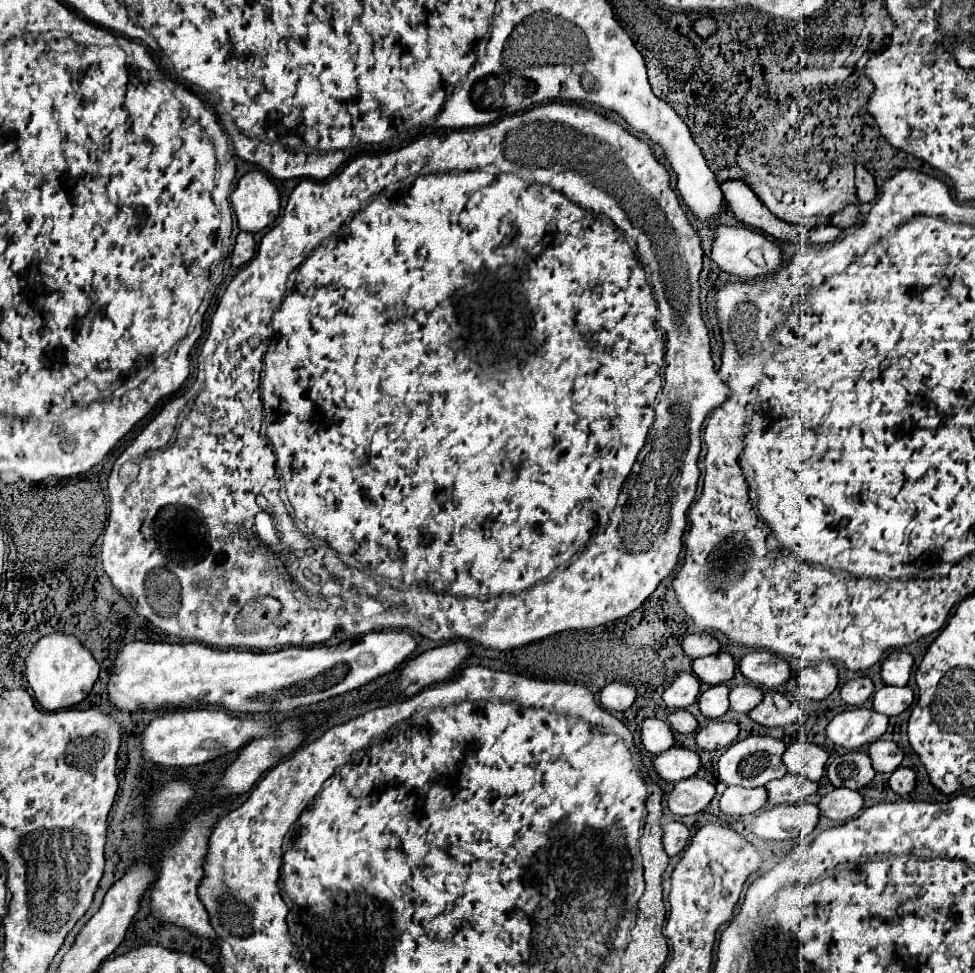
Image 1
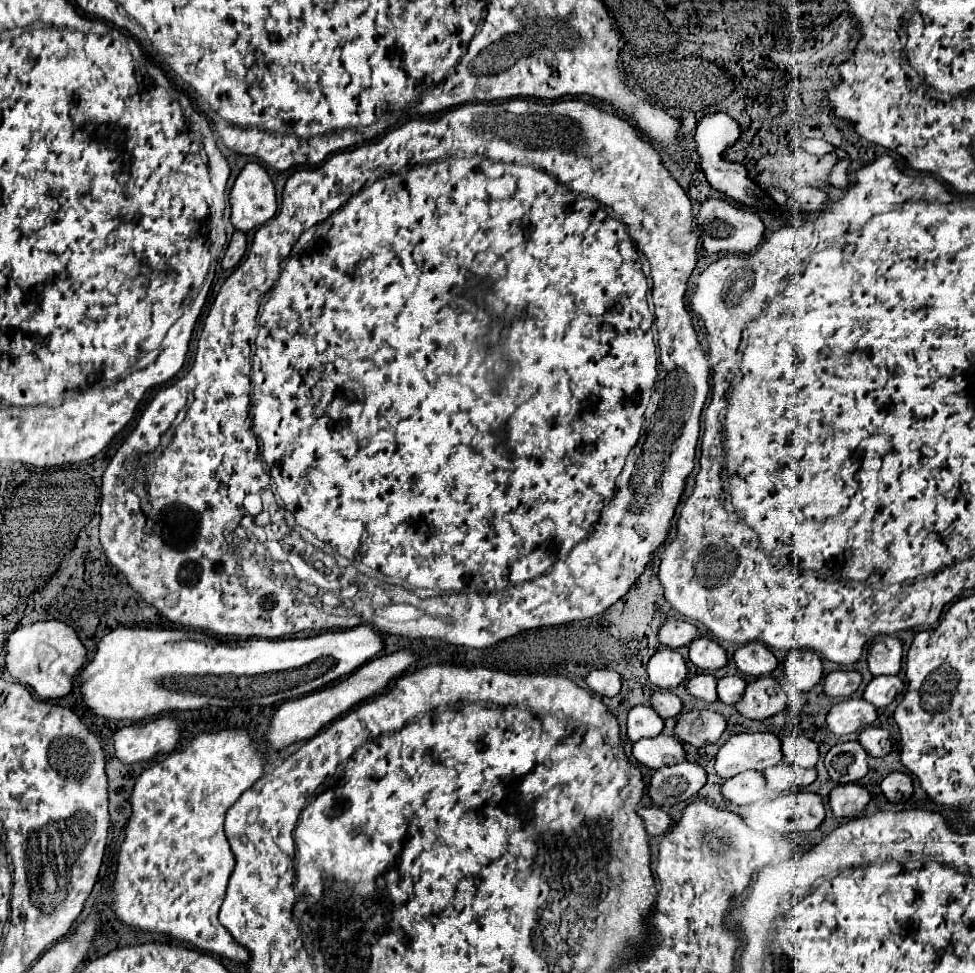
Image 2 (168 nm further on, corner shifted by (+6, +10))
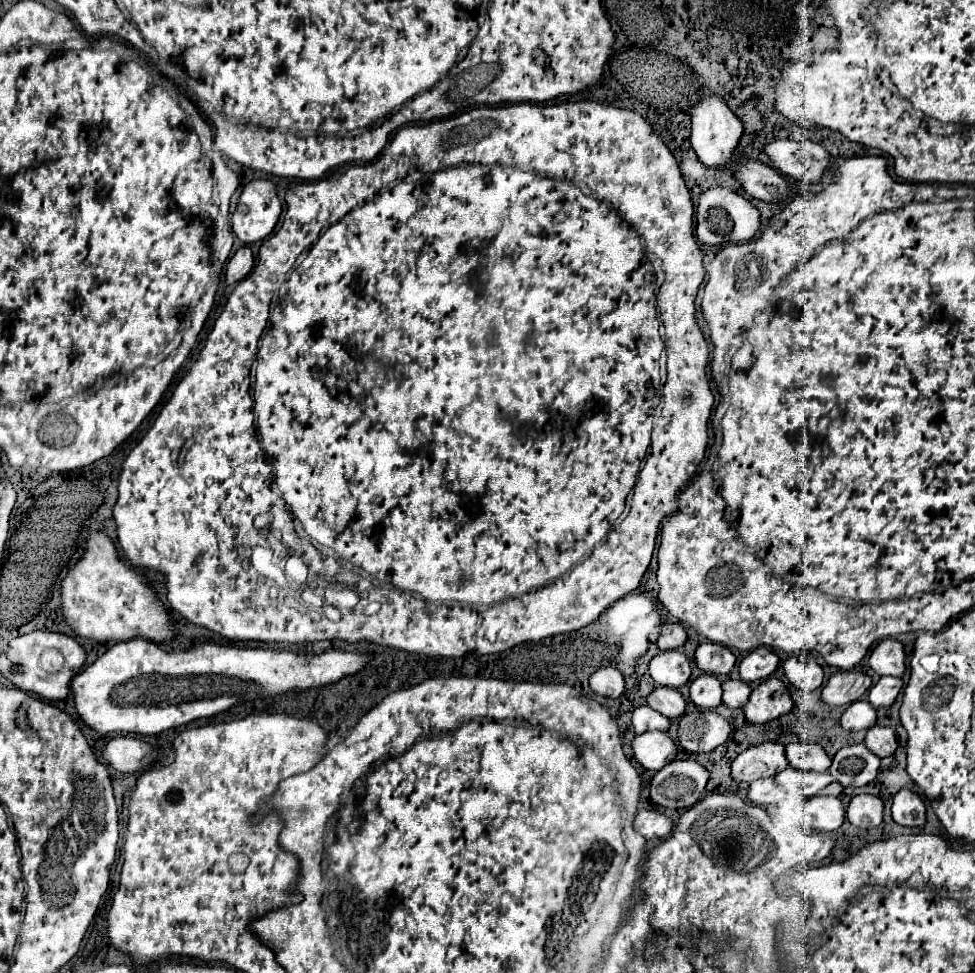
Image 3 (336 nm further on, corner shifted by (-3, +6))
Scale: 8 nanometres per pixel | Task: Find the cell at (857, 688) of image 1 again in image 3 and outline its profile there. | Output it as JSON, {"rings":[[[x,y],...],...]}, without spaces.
{"rings":[[[850,670],[850,672],[834,672],[822,688],[822,702],[828,706],[848,706],[862,698],[864,692],[872,686],[868,674]]]}

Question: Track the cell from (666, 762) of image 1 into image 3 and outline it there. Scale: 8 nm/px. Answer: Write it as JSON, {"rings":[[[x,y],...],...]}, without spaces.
{"rings":[[[644,732],[638,734],[632,740],[634,758],[646,768],[646,770],[660,770],[668,762],[676,758],[676,744],[666,732]]]}

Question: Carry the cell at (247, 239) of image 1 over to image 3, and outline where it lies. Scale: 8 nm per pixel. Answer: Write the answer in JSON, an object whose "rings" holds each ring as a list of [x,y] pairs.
{"rings":[[[242,246],[242,248],[230,258],[230,262],[228,262],[228,266],[226,266],[226,274],[224,274],[226,284],[236,284],[238,280],[244,280],[244,278],[250,274],[252,266],[254,266],[252,250],[250,250],[248,246]]]}

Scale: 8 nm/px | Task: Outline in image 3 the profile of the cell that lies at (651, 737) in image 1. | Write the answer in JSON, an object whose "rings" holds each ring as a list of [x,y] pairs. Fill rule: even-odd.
{"rings":[[[638,706],[632,712],[632,726],[636,730],[636,734],[648,732],[648,730],[668,730],[670,720],[658,712],[654,712],[650,706]],[[658,726],[666,726],[666,728],[658,728]]]}

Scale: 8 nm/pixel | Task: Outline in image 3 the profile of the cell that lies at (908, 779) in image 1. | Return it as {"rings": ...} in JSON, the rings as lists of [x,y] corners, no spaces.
{"rings":[[[900,790],[894,796],[892,818],[900,826],[922,826],[926,822],[926,806],[918,794]]]}

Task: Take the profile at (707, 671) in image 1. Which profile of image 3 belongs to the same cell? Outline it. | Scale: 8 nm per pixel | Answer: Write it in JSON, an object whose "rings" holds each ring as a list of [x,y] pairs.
{"rings":[[[704,642],[698,646],[696,650],[696,664],[700,670],[708,672],[708,674],[728,674],[734,668],[734,654],[722,646],[722,644],[712,644],[712,642]]]}

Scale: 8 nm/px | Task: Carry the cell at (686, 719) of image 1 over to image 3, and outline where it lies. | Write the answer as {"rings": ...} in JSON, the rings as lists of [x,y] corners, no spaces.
{"rings":[[[658,686],[650,696],[648,696],[648,706],[660,714],[664,714],[666,718],[678,718],[684,714],[686,702],[682,698],[682,694],[674,688],[664,688]]]}

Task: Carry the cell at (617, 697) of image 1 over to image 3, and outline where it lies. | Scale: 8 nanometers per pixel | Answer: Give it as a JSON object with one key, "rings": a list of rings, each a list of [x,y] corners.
{"rings":[[[598,668],[592,676],[590,676],[590,688],[600,694],[600,696],[608,696],[608,698],[618,698],[624,692],[624,678],[622,674],[612,668]]]}

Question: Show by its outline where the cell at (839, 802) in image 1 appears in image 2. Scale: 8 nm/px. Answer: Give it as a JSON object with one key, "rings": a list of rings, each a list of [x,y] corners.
{"rings":[[[841,784],[831,790],[829,808],[837,818],[855,818],[865,810],[869,800],[871,800],[871,794],[863,786]]]}

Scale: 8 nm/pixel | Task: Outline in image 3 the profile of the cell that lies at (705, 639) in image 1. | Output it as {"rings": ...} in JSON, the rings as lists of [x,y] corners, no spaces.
{"rings":[[[662,624],[660,628],[660,638],[658,638],[658,648],[660,650],[672,650],[680,648],[686,642],[686,630],[682,624]]]}

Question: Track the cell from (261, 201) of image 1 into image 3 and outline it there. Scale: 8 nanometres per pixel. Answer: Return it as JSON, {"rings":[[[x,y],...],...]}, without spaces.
{"rings":[[[252,180],[244,186],[236,212],[232,214],[232,232],[242,244],[252,244],[270,236],[282,214],[282,202],[270,180]]]}

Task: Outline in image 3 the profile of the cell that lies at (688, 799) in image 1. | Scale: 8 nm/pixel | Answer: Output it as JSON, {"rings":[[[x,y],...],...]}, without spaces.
{"rings":[[[674,760],[654,774],[650,784],[650,798],[652,802],[664,808],[692,808],[704,796],[706,782],[708,782],[708,770],[700,766],[696,760]]]}

